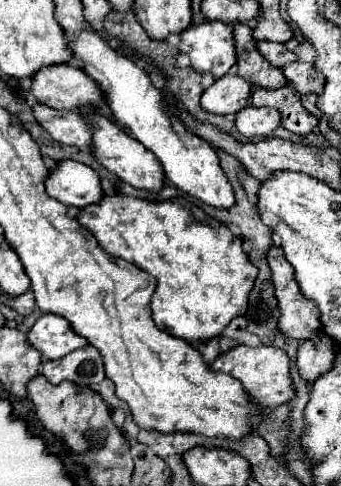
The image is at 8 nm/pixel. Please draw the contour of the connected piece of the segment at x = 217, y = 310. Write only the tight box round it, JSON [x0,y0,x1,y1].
[44,160,256,342]

